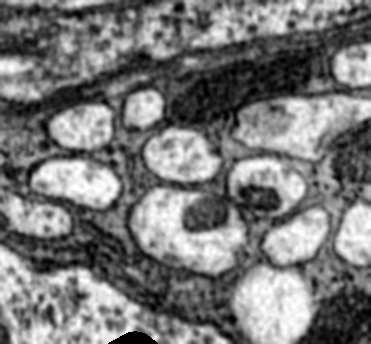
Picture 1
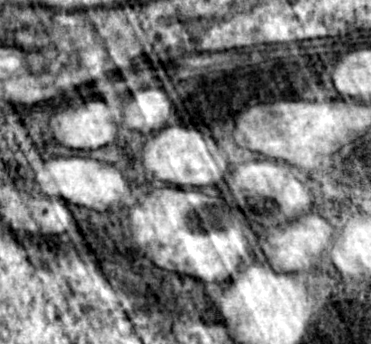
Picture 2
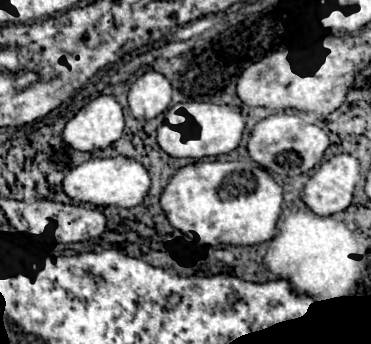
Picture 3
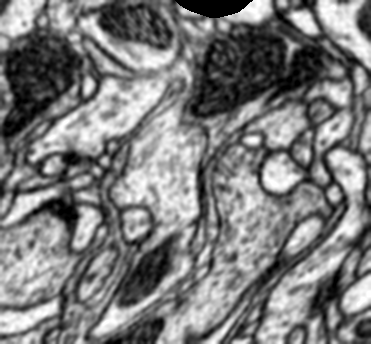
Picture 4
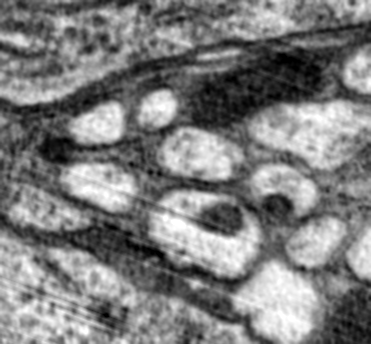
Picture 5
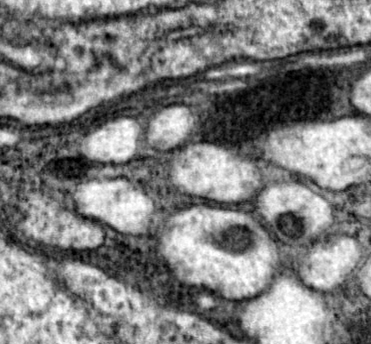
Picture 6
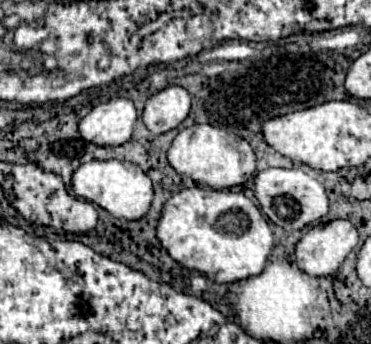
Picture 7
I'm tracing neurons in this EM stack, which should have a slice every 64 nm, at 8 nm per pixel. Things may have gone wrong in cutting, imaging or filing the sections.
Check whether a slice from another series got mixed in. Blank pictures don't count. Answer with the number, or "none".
4

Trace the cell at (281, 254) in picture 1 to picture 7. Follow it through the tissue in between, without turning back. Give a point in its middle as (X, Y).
(325, 246)

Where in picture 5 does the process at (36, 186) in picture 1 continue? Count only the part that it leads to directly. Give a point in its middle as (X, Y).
(109, 186)

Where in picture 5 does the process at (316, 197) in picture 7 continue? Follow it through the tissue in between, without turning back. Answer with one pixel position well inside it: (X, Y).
(282, 193)

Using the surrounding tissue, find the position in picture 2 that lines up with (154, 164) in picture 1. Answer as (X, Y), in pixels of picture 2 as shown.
(150, 165)

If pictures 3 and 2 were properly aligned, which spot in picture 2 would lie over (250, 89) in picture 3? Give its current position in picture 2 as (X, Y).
(251, 131)

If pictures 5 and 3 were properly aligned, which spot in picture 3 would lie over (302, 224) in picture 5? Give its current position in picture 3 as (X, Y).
(321, 171)

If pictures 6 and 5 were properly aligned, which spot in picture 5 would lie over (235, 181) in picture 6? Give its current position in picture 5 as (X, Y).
(226, 163)

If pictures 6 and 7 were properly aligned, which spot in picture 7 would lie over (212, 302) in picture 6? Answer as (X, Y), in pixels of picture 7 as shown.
(203, 284)

